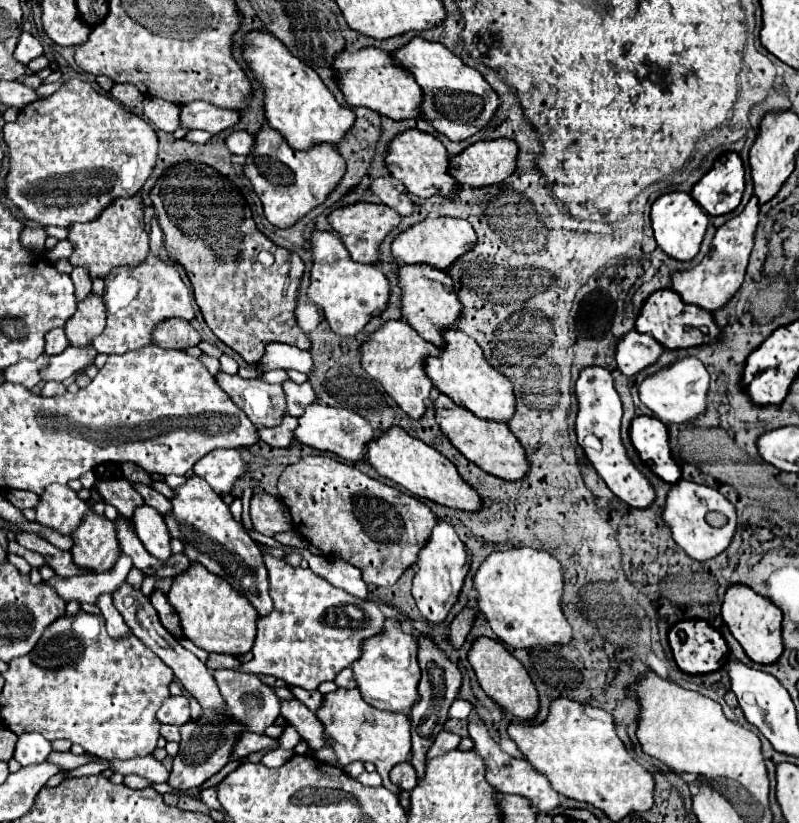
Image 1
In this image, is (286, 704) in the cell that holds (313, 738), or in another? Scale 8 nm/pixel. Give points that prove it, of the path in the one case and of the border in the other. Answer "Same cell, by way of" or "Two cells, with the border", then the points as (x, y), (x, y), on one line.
Same cell, by way of (298, 723)

